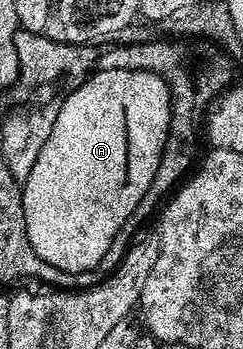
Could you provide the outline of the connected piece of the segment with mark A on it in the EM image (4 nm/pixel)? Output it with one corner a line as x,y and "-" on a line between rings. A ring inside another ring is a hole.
116,65
110,71
97,69
92,72
84,81
78,82
77,87
61,105
56,108
54,117
54,128
51,129
50,136
39,151
34,165
27,173
27,177
20,184
21,188
21,210
20,218
23,220
25,236
30,242
31,249
47,265
53,265
55,269
65,270
69,274
83,274
85,272
96,272
96,267
100,268
105,261
107,249
111,249
111,241
123,229
126,223
130,222
139,205
143,201
143,193
151,187
151,181
155,181
155,173
159,169
159,161
163,157
163,149
169,142
169,126
173,116
173,105
169,98
169,86
165,84
165,79
150,71
132,71
123,65

